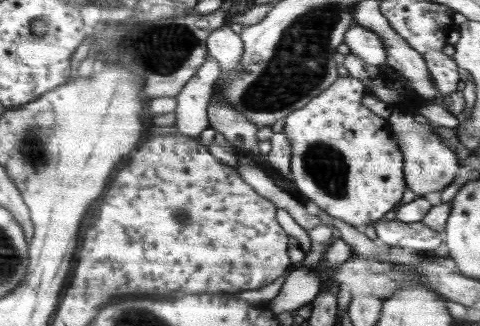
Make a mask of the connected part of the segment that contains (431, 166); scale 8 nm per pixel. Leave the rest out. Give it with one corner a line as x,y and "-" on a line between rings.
393,109
388,122
395,131
395,137
403,149
403,157
406,158
406,180
411,196
425,196
432,191
442,191
446,186
455,181
459,169
459,159
455,148
451,147
437,132
427,123
416,123
413,113
400,113

